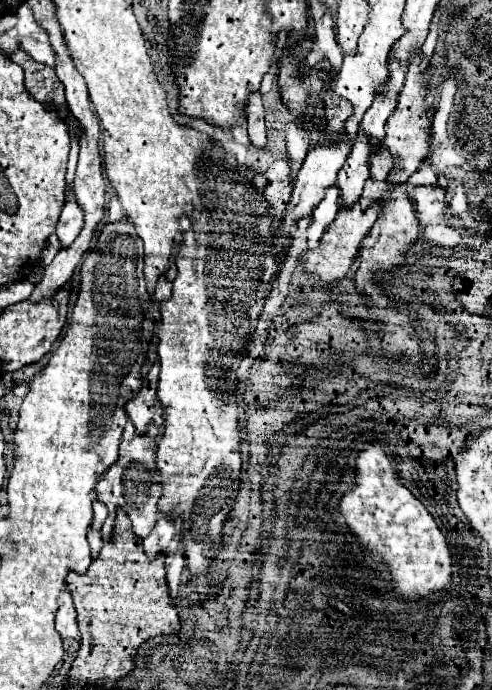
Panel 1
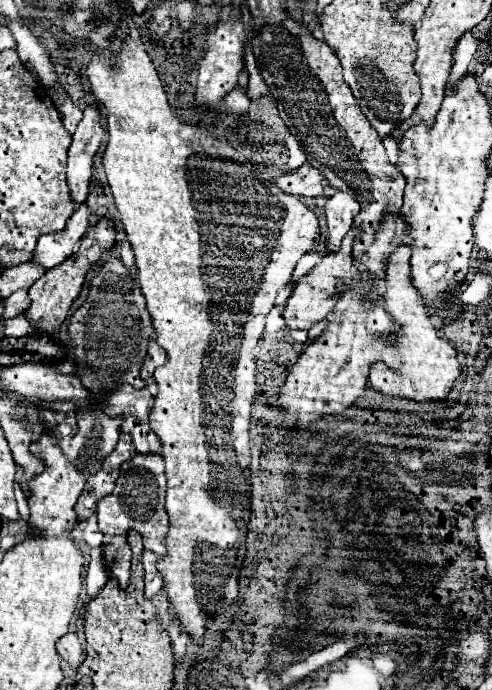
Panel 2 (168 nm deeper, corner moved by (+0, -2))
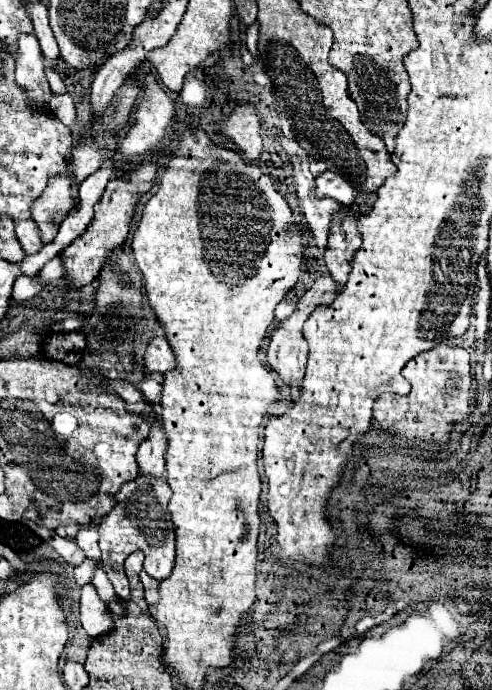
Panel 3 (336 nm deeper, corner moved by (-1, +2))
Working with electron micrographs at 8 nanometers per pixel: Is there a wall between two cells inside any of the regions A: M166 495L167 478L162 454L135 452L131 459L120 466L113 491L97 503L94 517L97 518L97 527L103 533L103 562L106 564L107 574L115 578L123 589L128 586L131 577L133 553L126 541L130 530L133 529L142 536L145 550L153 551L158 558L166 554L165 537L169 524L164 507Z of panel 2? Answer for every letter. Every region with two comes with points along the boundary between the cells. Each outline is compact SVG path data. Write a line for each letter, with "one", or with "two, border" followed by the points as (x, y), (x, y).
A: one

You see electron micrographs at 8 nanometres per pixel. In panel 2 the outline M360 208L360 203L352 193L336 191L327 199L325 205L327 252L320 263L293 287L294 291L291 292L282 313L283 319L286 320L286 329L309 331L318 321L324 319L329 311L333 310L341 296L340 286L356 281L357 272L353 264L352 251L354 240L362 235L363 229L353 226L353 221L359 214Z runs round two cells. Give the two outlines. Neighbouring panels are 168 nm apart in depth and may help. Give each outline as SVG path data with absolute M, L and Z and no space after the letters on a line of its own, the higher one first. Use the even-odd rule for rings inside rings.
M336 191L327 199L325 205L327 252L338 251L360 208L360 203L352 193Z
M352 226L342 239L338 251L326 252L320 263L296 283L282 313L283 319L286 320L286 329L309 331L318 321L324 319L329 311L333 310L341 296L340 286L356 281L357 272L353 264L352 251L354 240L362 235L362 232L362 228Z

